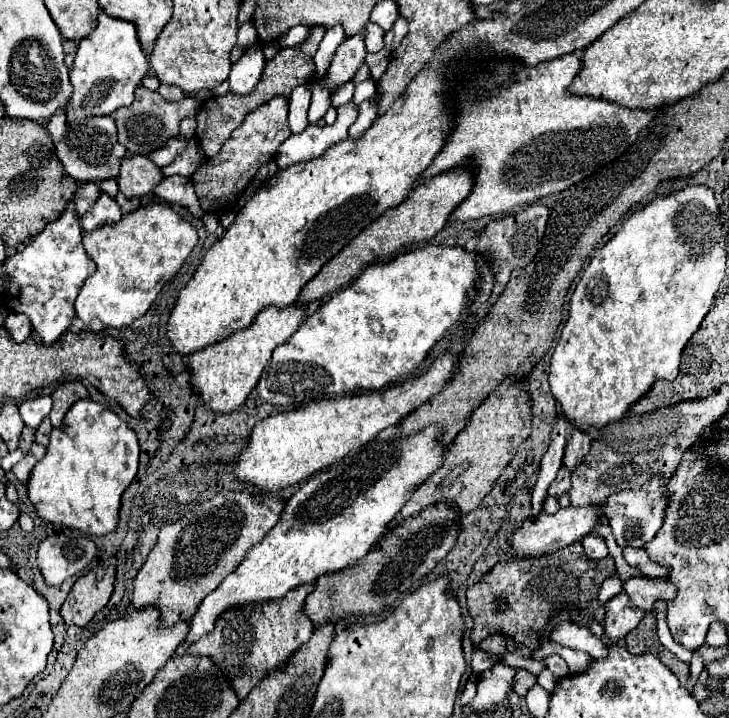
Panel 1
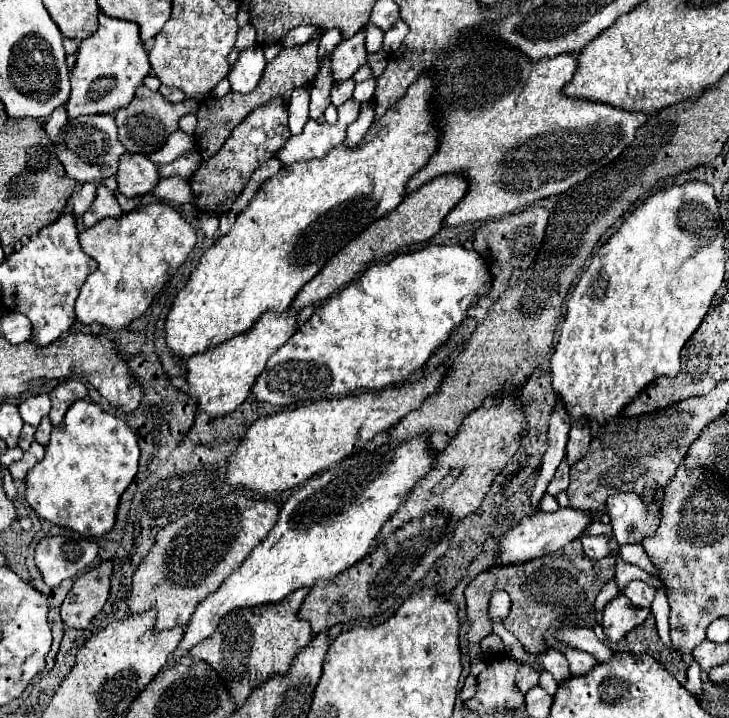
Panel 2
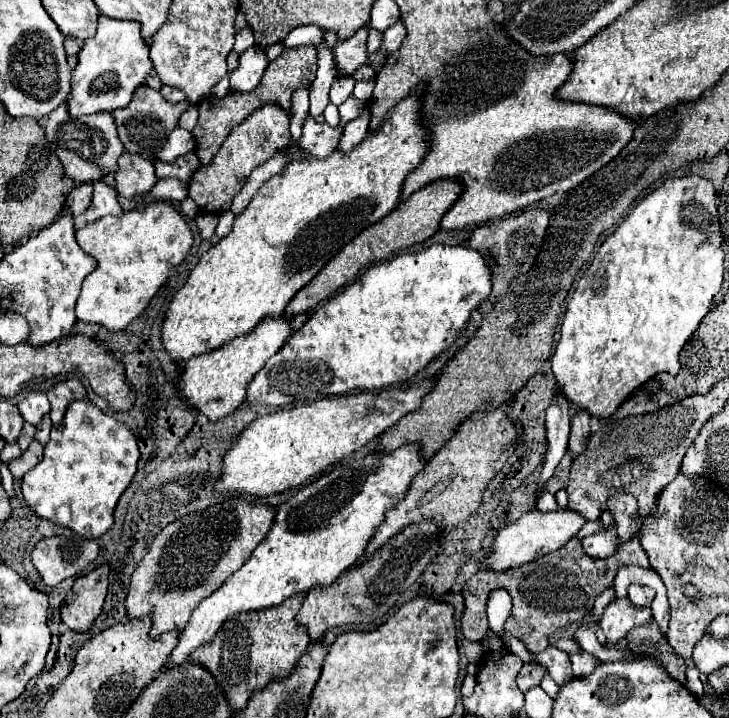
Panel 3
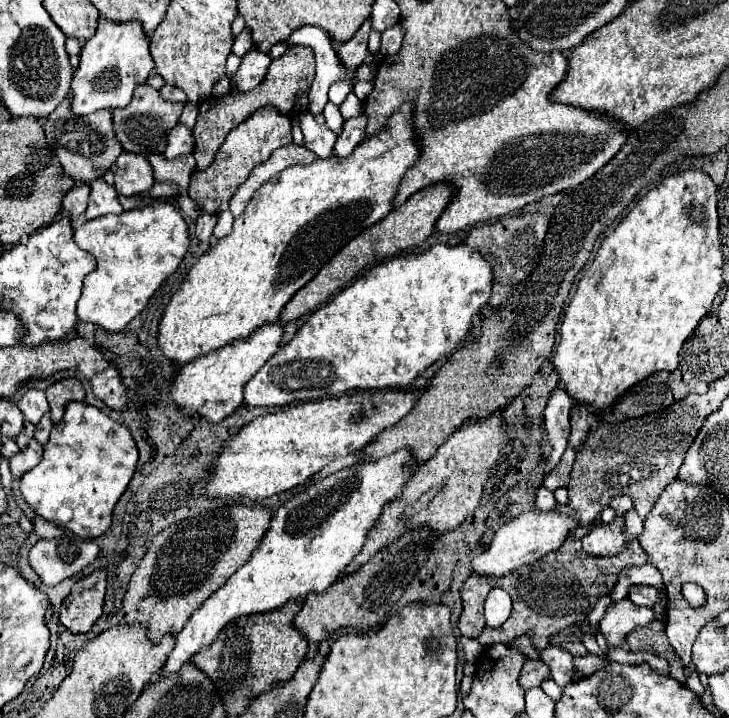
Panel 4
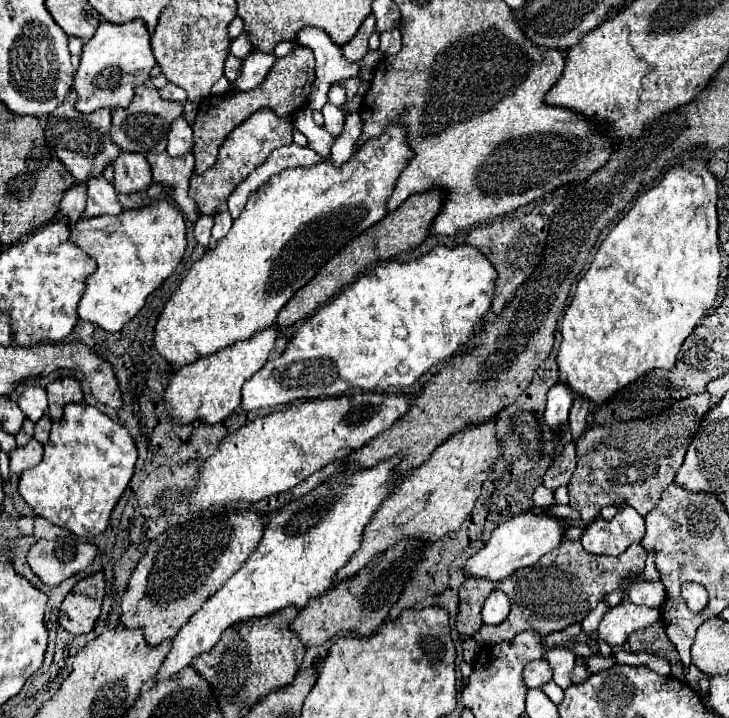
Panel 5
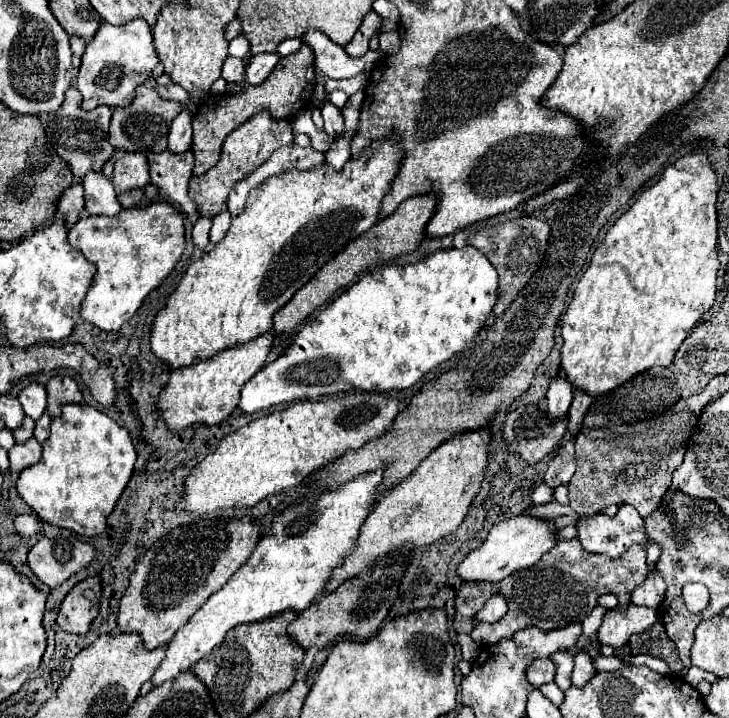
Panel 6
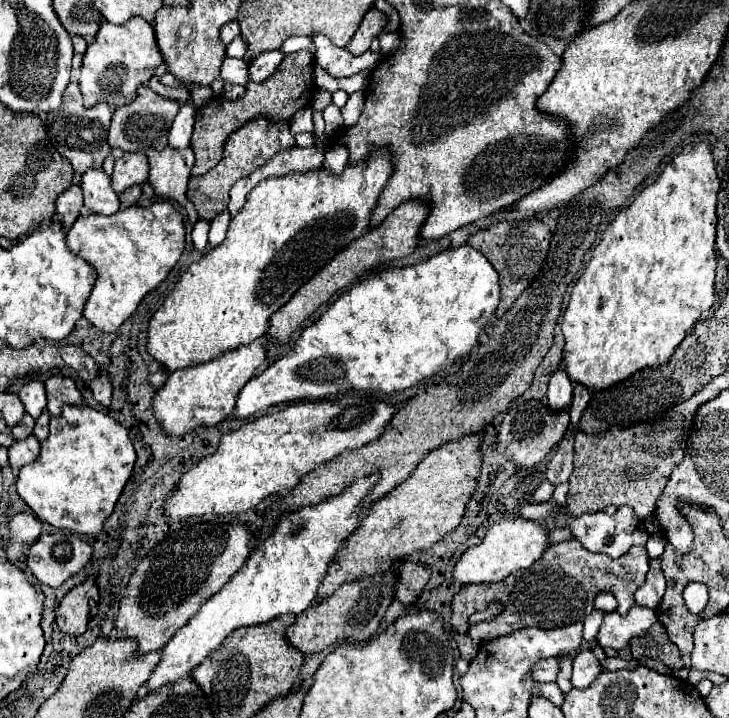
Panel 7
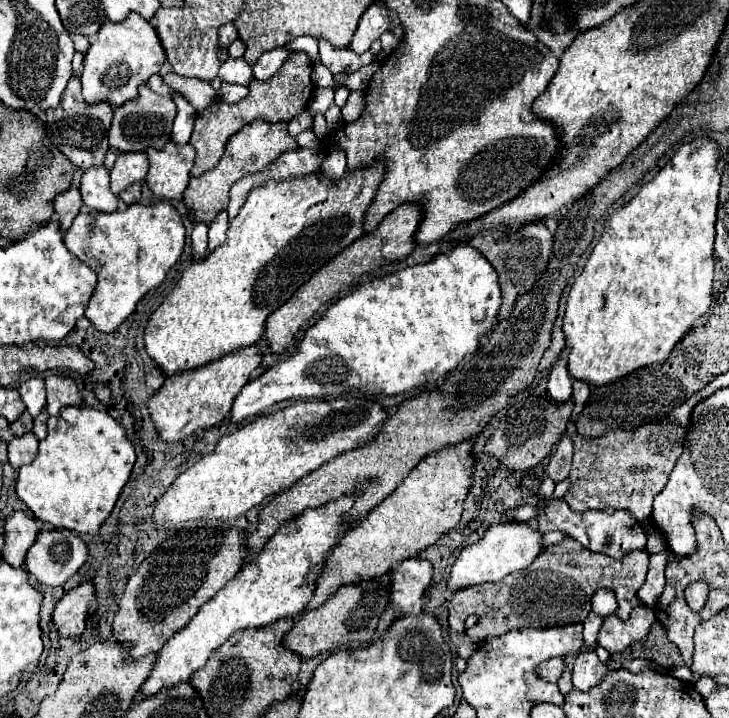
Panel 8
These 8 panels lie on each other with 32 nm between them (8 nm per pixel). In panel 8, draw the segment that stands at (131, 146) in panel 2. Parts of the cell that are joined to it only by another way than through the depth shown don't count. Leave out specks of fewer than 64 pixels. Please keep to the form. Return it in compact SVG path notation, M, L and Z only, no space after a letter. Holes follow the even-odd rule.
M146 84L138 88L138 98L128 100L114 110L112 126L108 130L110 146L120 152L144 152L146 148L164 148L172 134L172 122L176 118L176 106L170 96L154 94Z

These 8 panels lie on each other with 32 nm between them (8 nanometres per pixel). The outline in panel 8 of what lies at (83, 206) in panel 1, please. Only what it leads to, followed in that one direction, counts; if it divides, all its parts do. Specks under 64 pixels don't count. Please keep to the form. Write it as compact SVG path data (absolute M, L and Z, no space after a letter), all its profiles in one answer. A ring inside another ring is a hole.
M70 188L68 192L62 192L60 196L56 196L54 212L60 218L60 232L62 234L70 228L74 216L80 212L80 208L82 208L82 200L80 200L80 190L78 188Z

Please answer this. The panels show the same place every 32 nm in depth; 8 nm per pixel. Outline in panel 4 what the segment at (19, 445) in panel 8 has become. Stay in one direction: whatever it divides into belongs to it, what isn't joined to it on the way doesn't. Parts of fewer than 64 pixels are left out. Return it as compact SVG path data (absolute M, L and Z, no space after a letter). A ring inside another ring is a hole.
M30 440L30 444L24 450L20 450L10 458L10 472L14 478L20 478L24 472L40 464L40 460L42 460L42 446L36 440Z

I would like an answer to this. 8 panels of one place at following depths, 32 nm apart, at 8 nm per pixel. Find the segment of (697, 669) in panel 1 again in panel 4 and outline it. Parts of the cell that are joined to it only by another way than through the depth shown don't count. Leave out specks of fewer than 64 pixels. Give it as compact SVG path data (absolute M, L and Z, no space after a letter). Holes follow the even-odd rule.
M686 668L685 674L687 677L686 686L688 686L688 688L690 688L690 690L692 690L695 694L701 696L704 693L704 687L700 682L699 673Z

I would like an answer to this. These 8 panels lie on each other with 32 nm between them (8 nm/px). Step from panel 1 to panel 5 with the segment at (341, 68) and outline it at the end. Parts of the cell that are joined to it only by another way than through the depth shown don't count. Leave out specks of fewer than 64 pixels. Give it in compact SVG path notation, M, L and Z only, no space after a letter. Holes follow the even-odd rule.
M370 14L370 16L362 22L362 26L358 28L356 36L354 36L348 44L344 44L344 46L342 46L344 56L346 56L348 60L360 60L360 58L366 54L368 38L370 38L370 34L372 34L374 30L376 30L376 16L374 16L374 14Z

